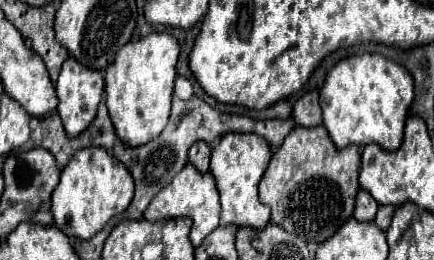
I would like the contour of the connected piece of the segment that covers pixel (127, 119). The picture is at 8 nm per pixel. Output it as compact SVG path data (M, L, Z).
M153 32L137 42L127 42L115 62L105 70L107 108L117 136L129 146L143 146L157 138L167 126L173 84L177 78L179 44L169 32Z

